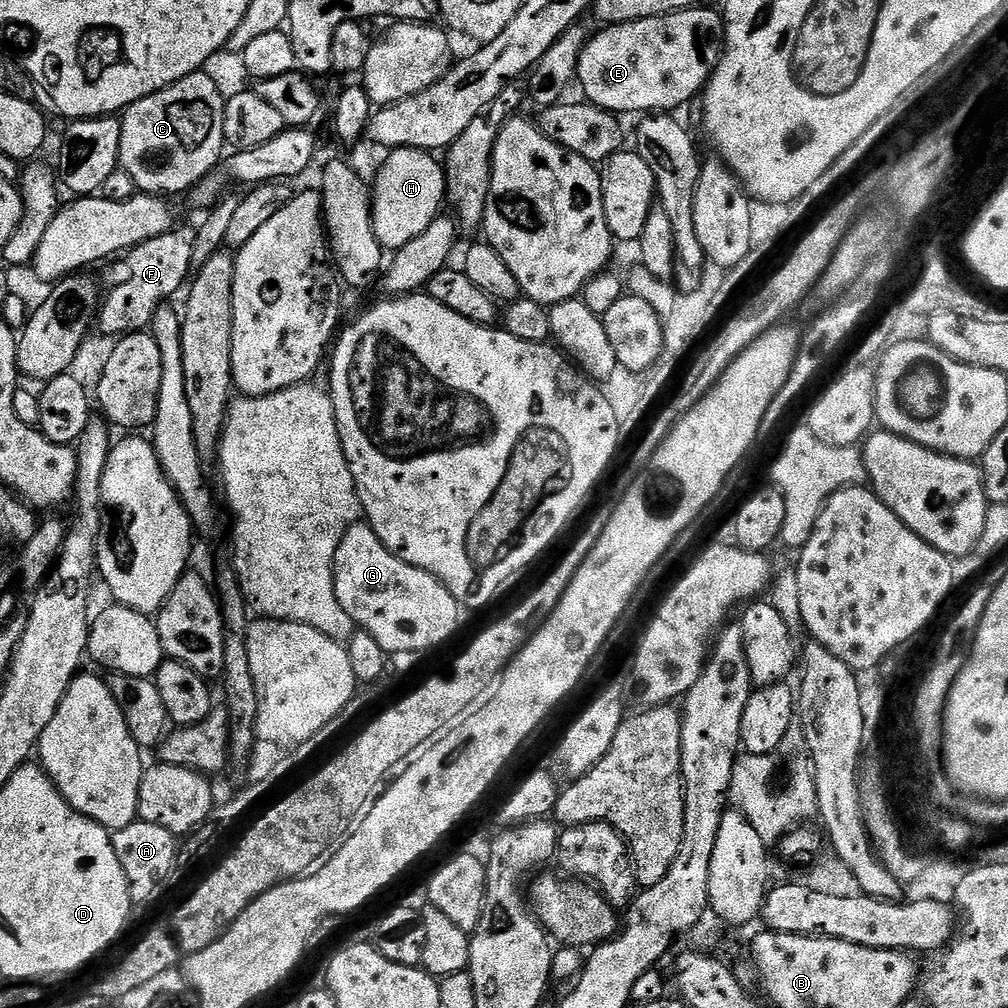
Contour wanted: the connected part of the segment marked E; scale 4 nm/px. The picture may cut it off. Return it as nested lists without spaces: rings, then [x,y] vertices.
[[[693,6],[638,22],[609,24],[584,45],[576,80],[587,103],[607,112],[672,114],[699,97],[724,55],[724,17],[712,8]]]

